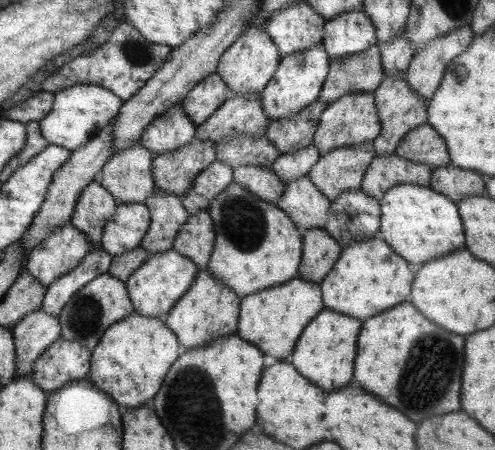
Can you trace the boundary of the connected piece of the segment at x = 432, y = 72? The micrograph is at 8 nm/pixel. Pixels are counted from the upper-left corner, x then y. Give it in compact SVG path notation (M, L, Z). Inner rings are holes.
M464 25L446 35L436 37L412 55L406 71L406 83L410 89L422 97L424 104L438 89L448 63L466 51L473 39L472 29Z

